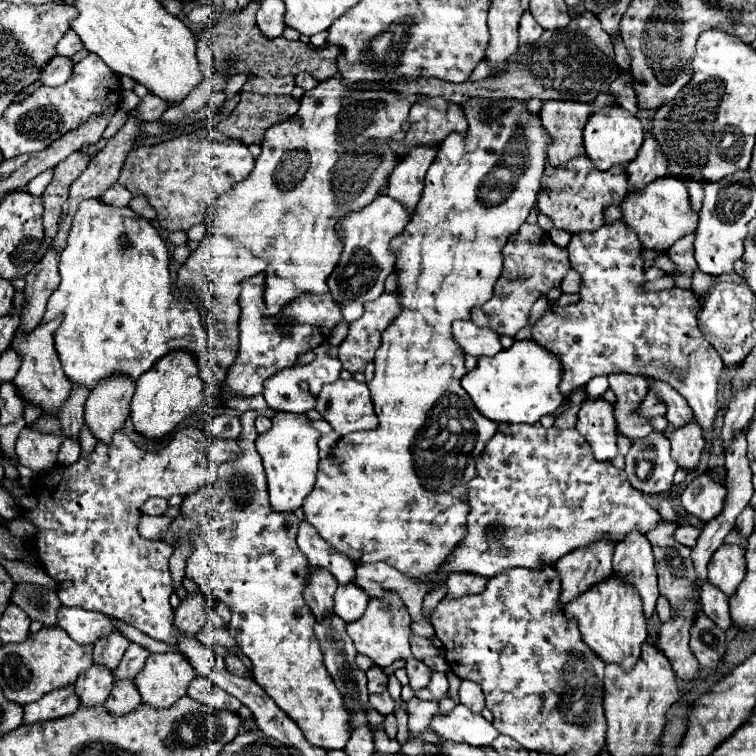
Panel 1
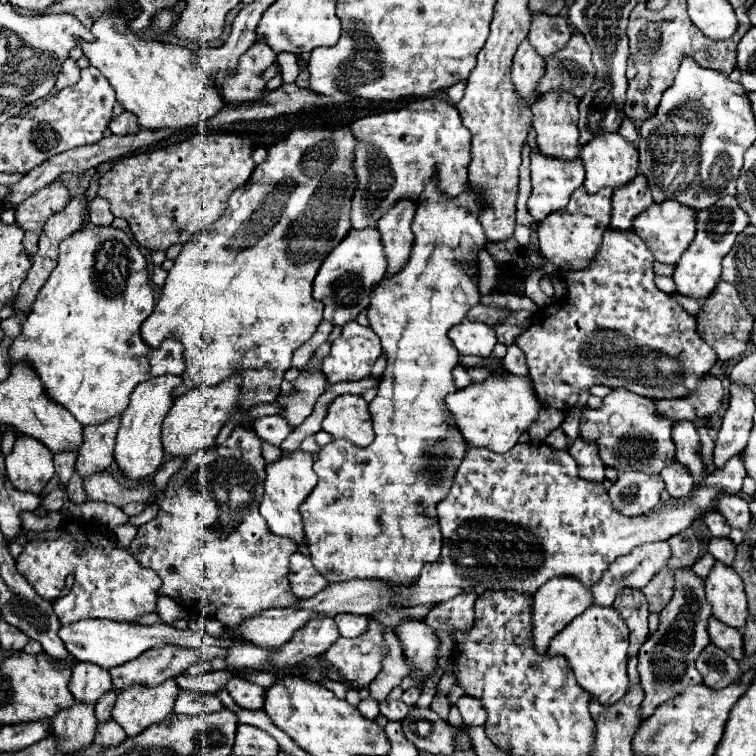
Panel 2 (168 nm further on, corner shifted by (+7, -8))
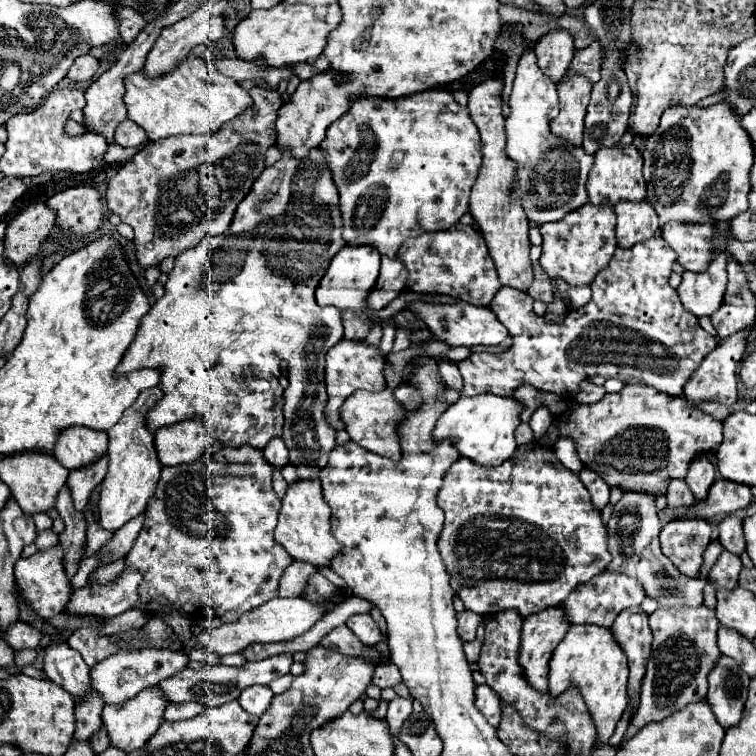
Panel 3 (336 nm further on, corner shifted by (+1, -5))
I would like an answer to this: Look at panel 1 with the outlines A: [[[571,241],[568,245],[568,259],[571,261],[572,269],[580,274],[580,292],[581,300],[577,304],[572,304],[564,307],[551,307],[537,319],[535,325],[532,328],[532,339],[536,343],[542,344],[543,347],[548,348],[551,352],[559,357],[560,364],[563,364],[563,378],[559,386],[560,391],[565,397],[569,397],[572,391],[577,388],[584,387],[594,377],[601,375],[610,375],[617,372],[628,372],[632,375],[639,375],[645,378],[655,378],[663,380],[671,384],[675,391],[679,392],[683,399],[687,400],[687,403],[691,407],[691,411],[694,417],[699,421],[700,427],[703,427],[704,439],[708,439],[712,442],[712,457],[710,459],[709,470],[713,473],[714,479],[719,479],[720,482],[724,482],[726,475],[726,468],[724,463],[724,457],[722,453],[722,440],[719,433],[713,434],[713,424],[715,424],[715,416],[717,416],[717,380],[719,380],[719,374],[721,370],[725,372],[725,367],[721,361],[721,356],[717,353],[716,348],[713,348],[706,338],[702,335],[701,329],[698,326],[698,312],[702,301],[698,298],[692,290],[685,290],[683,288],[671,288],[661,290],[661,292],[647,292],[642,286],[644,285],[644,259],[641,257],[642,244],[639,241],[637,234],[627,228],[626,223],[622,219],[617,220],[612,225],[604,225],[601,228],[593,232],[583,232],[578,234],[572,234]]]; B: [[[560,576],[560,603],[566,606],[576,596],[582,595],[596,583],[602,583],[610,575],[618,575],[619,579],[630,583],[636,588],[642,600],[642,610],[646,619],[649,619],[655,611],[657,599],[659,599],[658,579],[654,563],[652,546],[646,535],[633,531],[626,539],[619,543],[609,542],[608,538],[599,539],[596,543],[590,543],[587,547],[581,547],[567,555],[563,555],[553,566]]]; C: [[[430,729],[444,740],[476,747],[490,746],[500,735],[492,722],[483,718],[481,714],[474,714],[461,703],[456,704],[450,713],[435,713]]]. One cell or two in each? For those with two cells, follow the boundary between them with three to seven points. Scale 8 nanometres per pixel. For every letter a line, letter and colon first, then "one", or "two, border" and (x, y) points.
A: one
B: two, border (616, 543), (611, 558), (614, 574)
C: one

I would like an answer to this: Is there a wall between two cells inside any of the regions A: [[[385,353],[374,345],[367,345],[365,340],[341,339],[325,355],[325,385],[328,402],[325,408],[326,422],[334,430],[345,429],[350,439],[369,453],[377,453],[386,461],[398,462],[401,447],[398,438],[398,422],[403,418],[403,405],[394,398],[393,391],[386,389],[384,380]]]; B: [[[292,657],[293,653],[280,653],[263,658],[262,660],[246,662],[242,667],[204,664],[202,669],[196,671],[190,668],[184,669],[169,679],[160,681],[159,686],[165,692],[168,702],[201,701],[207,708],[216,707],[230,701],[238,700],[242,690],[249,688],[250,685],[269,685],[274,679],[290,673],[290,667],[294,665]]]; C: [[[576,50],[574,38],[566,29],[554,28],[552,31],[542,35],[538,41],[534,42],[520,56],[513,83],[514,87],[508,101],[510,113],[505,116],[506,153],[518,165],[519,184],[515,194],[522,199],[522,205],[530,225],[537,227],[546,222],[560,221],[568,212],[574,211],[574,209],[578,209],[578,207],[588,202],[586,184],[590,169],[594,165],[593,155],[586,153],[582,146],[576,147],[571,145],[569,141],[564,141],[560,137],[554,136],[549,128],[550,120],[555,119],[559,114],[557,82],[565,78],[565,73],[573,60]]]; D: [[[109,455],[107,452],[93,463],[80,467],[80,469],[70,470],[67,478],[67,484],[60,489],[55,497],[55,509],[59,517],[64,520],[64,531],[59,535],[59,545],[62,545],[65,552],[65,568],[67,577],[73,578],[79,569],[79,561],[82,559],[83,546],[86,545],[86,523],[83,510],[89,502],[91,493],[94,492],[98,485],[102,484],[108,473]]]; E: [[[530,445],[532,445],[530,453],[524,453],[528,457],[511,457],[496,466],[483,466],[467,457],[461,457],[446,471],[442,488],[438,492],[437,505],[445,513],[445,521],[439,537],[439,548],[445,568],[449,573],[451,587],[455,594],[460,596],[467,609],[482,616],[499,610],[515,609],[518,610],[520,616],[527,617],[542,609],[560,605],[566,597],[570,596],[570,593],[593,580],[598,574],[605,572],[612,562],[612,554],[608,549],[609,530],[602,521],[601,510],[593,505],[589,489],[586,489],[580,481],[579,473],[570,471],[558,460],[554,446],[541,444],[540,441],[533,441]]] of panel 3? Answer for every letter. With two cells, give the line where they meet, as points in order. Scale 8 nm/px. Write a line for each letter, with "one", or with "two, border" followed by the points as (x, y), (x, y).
A: two, border (385, 388), (376, 391), (364, 389), (354, 391), (338, 409), (339, 419), (345, 428)
B: one
C: two, border (532, 46), (532, 50), (537, 58), (537, 65), (556, 82)
D: two, border (67, 483), (72, 505), (82, 512)
E: one

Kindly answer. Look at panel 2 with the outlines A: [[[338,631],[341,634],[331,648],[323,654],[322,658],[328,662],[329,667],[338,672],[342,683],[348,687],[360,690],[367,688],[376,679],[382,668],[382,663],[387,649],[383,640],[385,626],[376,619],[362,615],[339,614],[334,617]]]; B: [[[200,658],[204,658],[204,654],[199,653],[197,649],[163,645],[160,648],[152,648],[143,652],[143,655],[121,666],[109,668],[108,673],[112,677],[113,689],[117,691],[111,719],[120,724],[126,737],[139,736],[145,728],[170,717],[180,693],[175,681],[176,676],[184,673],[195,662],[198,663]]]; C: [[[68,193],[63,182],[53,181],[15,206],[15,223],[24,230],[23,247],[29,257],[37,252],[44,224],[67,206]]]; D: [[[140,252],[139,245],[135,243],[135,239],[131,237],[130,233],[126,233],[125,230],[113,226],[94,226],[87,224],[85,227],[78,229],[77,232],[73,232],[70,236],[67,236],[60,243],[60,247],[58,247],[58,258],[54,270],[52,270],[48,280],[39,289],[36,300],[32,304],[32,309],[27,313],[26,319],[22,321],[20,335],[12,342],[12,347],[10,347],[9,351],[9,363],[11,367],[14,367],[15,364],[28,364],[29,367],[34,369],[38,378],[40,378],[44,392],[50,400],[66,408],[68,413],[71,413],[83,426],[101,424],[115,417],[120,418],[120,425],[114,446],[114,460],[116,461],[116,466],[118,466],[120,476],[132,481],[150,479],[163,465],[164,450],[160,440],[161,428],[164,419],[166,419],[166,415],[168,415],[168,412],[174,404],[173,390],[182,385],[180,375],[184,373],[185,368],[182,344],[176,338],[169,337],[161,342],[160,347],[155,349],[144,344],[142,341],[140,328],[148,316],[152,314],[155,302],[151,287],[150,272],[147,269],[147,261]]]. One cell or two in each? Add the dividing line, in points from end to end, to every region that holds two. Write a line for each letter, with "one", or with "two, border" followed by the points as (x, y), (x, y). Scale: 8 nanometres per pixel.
A: two, border (369, 619), (367, 629), (361, 634), (355, 637), (341, 637)
B: two, border (174, 679), (165, 679), (152, 687), (131, 685), (117, 692)
C: one
D: two, border (179, 376), (169, 373), (142, 381), (129, 395), (128, 403), (119, 417)

